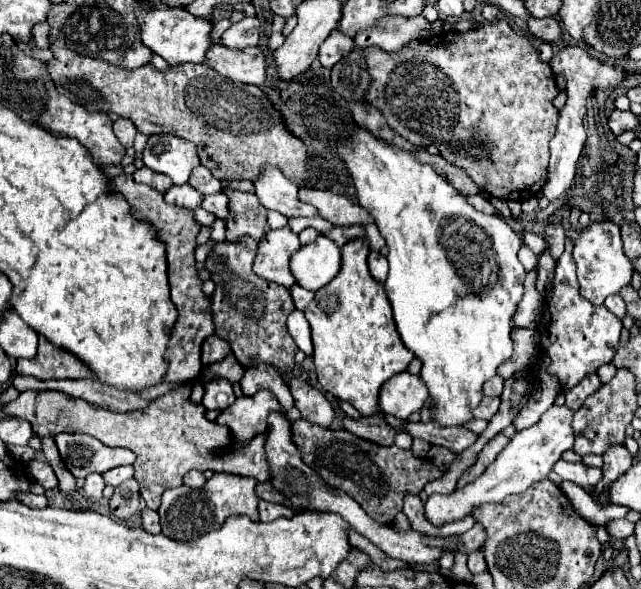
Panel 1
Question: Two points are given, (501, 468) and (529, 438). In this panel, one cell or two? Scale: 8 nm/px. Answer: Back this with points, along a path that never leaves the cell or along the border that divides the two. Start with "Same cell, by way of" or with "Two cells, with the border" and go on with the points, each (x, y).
Same cell, by way of (513, 451)

